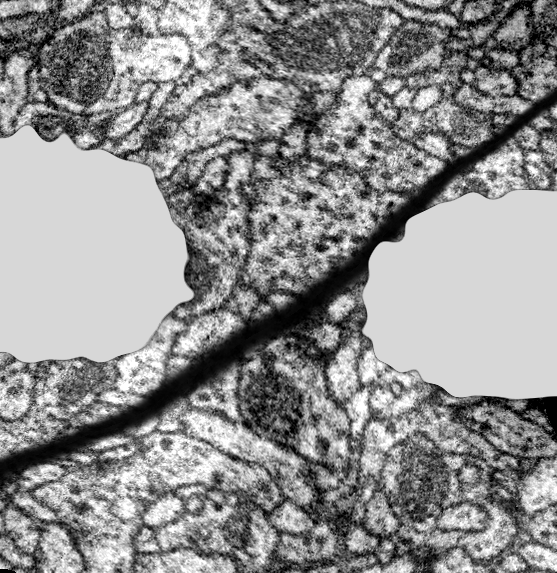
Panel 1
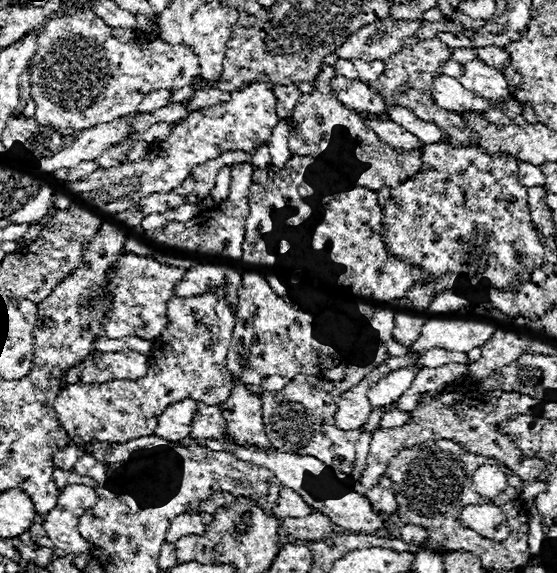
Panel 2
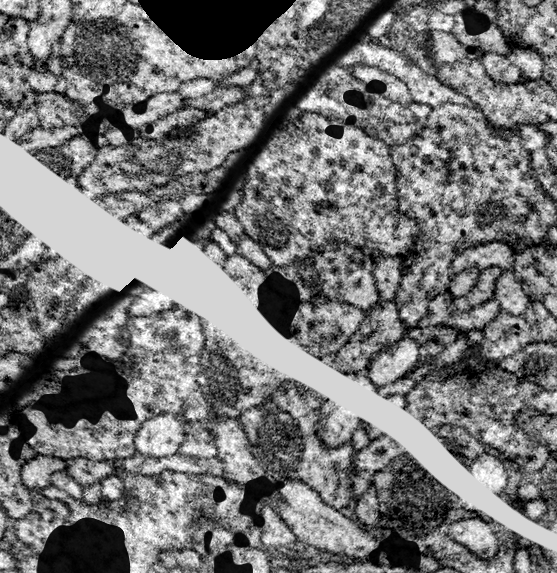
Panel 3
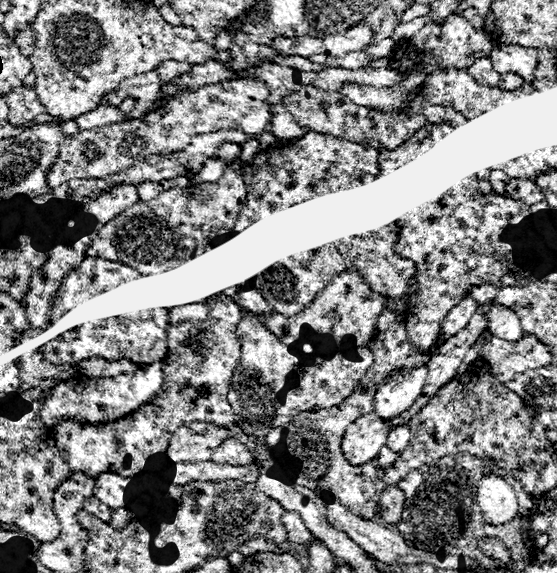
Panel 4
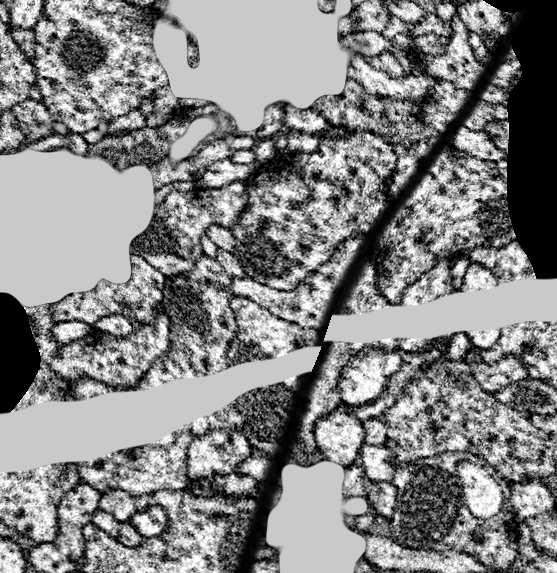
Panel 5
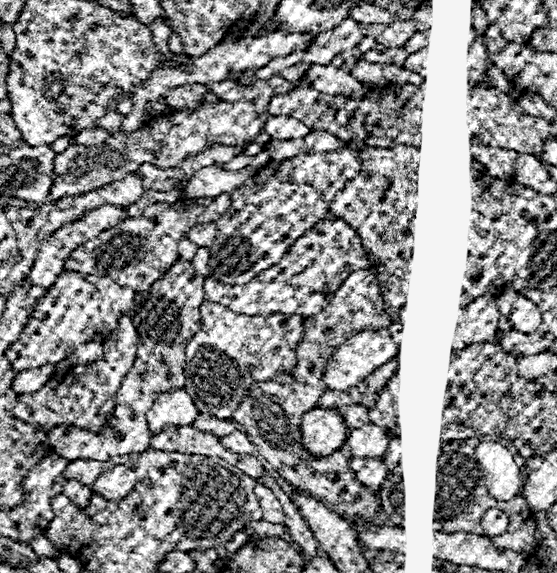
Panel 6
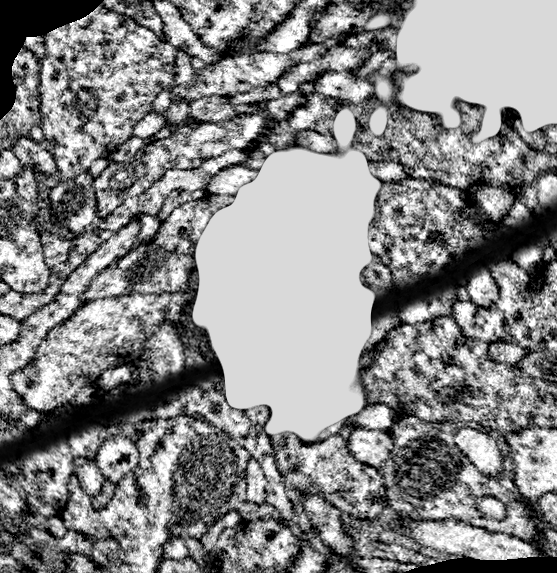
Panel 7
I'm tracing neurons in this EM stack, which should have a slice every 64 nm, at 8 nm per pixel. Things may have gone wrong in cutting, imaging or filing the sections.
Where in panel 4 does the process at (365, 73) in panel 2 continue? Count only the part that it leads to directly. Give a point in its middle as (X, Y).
(384, 48)

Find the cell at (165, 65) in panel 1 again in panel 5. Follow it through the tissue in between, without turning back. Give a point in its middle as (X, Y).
(100, 56)

